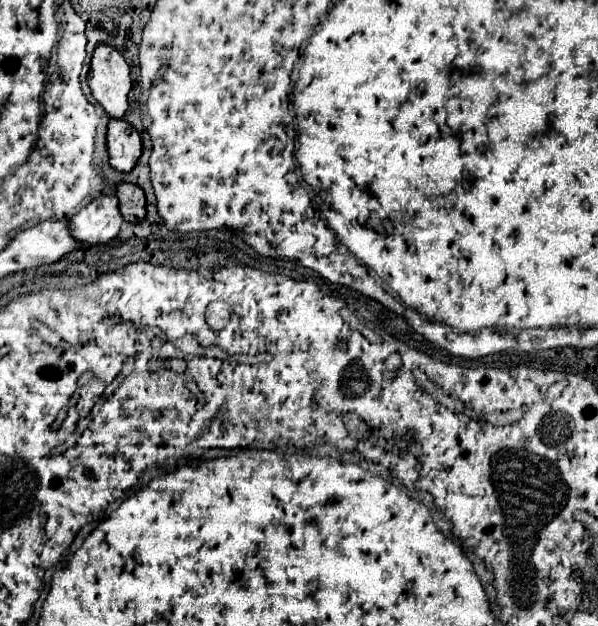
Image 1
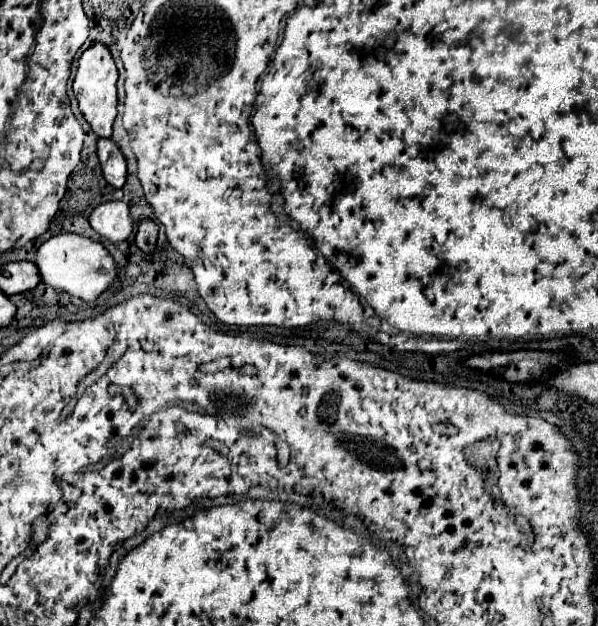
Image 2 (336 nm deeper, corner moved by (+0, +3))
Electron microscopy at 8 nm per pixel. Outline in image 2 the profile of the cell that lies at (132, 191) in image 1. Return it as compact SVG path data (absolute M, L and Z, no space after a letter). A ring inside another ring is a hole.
M141 219L137 233L135 233L135 243L141 251L153 251L157 241L157 225L151 219Z

